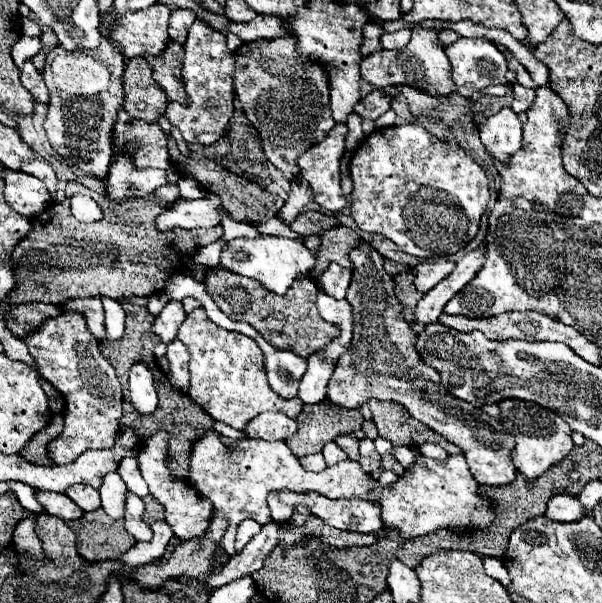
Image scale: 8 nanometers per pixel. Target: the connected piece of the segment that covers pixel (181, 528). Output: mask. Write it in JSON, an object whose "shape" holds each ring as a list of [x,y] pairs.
{"shape":[[[157,432],[145,444],[141,454],[137,456],[139,470],[145,478],[145,482],[149,484],[149,492],[165,506],[165,522],[171,526],[173,534],[179,536],[181,540],[191,540],[195,536],[201,536],[207,530],[209,520],[213,516],[213,506],[207,498],[203,498],[199,492],[195,492],[193,484],[189,484],[187,480],[173,480],[165,466],[165,458],[167,458],[167,434]]]}

